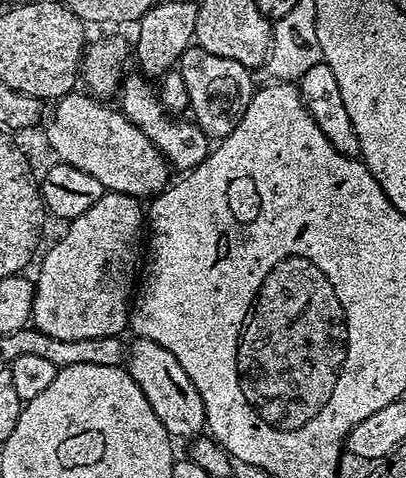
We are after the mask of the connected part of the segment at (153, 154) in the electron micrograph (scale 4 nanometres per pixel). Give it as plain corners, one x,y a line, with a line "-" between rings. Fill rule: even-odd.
75,90
68,96
62,97
53,105
54,113
45,121
46,140
55,152
57,159
63,164
76,166
76,170
84,170
84,174
92,174
96,182
100,182
107,192
119,192
137,198
153,198
165,190
172,180
172,169
162,156
162,151
156,147
129,118
117,107
111,106
101,99

